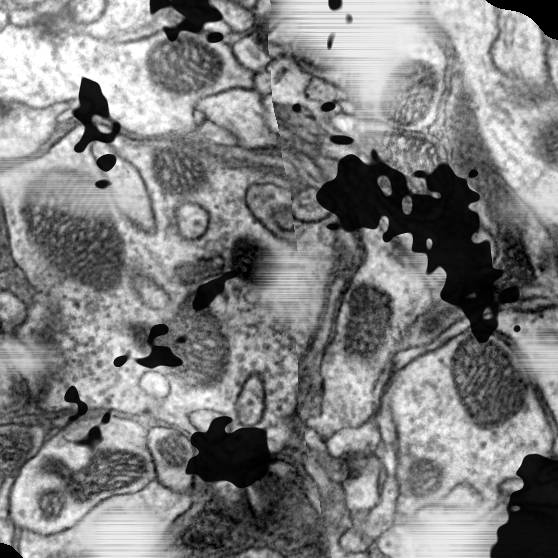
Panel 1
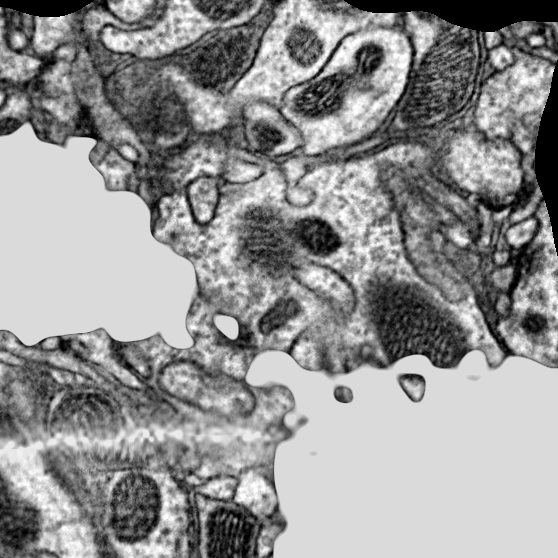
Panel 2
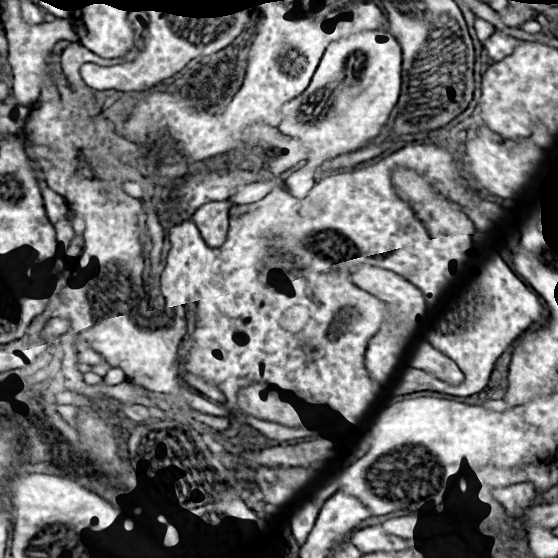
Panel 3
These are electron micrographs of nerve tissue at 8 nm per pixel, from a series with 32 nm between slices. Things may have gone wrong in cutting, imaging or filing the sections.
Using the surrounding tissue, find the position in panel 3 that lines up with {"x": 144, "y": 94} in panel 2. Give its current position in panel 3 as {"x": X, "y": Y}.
{"x": 137, "y": 128}

